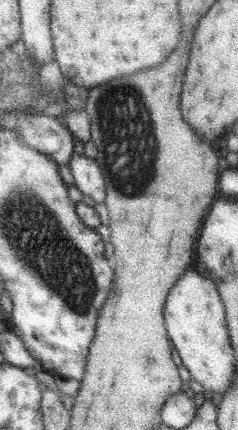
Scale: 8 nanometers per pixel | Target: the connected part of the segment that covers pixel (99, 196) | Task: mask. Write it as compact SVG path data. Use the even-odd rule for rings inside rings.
M73 151L68 167L73 177L73 185L83 196L88 196L95 203L104 202L106 196L105 182L101 169L94 159Z

